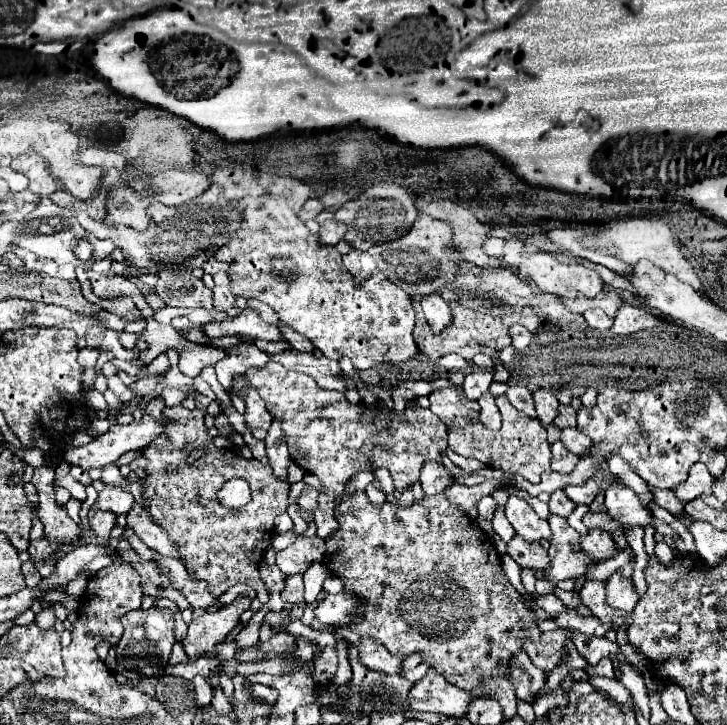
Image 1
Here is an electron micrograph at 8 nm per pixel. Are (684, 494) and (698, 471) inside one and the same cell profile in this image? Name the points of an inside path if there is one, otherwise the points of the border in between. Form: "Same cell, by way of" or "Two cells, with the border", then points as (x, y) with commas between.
Same cell, by way of (698, 486)

